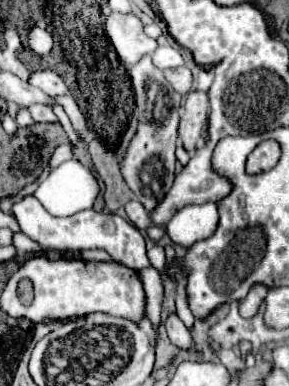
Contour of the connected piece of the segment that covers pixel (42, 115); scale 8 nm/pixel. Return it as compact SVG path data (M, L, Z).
M34 103L32 107L28 107L28 111L30 111L30 115L32 115L34 121L44 121L44 123L54 123L54 121L58 121L56 115L52 113L52 109L46 107L46 105L42 105L42 103Z

